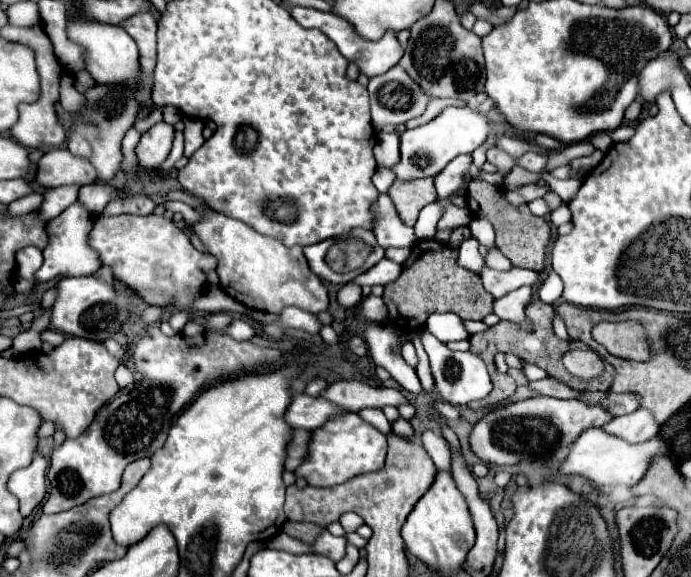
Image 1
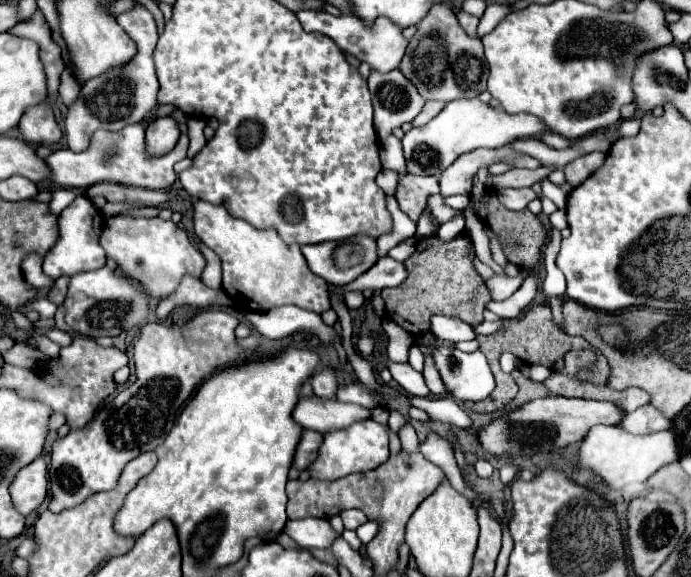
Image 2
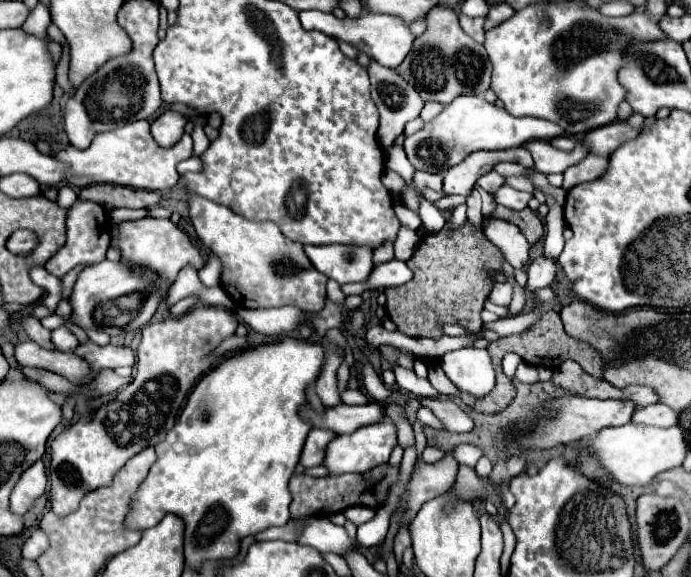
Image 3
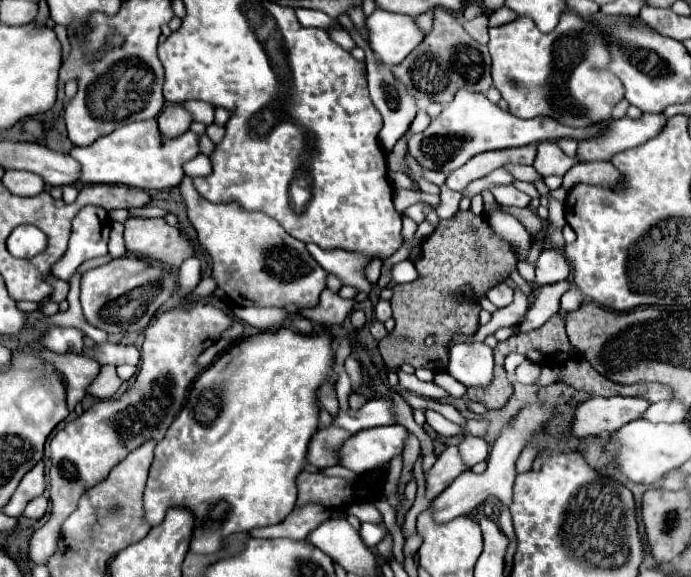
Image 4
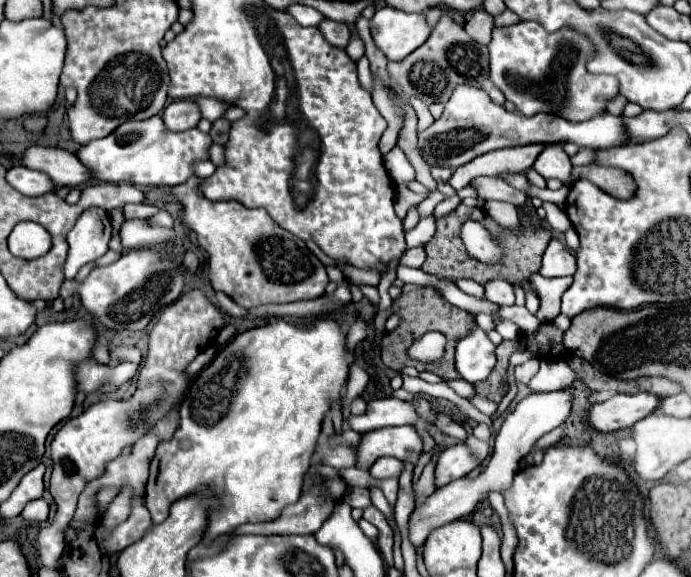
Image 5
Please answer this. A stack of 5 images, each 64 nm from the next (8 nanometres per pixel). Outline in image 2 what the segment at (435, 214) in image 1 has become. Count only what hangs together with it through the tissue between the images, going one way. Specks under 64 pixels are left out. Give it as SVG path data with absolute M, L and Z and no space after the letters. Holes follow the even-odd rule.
M422 214L420 220L418 220L418 232L416 232L416 236L422 238L422 236L430 236L430 234L436 234L436 226L430 222L428 216Z

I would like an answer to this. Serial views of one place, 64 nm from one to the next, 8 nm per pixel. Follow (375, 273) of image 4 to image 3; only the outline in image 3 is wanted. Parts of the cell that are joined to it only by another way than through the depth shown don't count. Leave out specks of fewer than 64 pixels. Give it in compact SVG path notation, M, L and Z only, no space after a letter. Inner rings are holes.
M390 242L384 248L380 246L378 250L374 250L374 266L376 264L382 264L386 260L392 260L392 258L394 258L394 250L392 250L392 244Z

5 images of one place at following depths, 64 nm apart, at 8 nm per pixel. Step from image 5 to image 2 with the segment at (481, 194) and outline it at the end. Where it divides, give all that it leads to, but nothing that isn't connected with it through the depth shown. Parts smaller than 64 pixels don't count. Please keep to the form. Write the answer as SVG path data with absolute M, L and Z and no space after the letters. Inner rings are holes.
M498 188L496 190L498 200L510 208L510 210L524 210L528 206L528 202L532 202L534 190L532 188L522 188L522 190L512 190L512 188Z

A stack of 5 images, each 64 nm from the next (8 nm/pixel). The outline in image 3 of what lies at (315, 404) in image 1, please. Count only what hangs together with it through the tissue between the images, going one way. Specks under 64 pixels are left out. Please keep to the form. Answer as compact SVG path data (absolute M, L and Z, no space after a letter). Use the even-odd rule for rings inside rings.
M368 402L364 406L338 404L334 408L328 408L322 416L314 412L310 406L304 406L302 416L310 420L316 428L330 428L338 434L348 434L348 432L354 432L356 428L382 422L384 406L380 402Z

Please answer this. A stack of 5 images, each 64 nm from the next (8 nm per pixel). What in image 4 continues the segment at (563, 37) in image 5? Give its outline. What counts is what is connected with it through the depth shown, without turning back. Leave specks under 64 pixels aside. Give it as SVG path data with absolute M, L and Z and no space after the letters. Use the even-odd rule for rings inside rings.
M568 12L562 16L560 24L544 34L536 28L534 20L528 16L520 16L518 20L504 24L500 28L490 28L488 50L492 56L492 80L500 90L502 98L508 102L510 112L518 118L534 118L534 116L550 116L566 126L586 126L596 124L610 118L612 106L624 98L622 84L618 84L616 76L606 70L610 62L610 54L604 44L604 34L596 30L592 22L586 18Z

